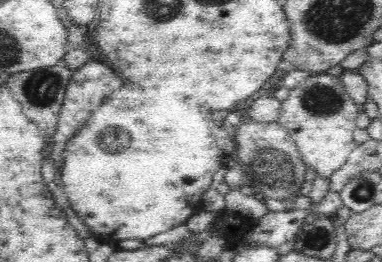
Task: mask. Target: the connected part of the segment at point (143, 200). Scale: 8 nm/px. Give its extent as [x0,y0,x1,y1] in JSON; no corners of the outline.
[60,63,224,244]

